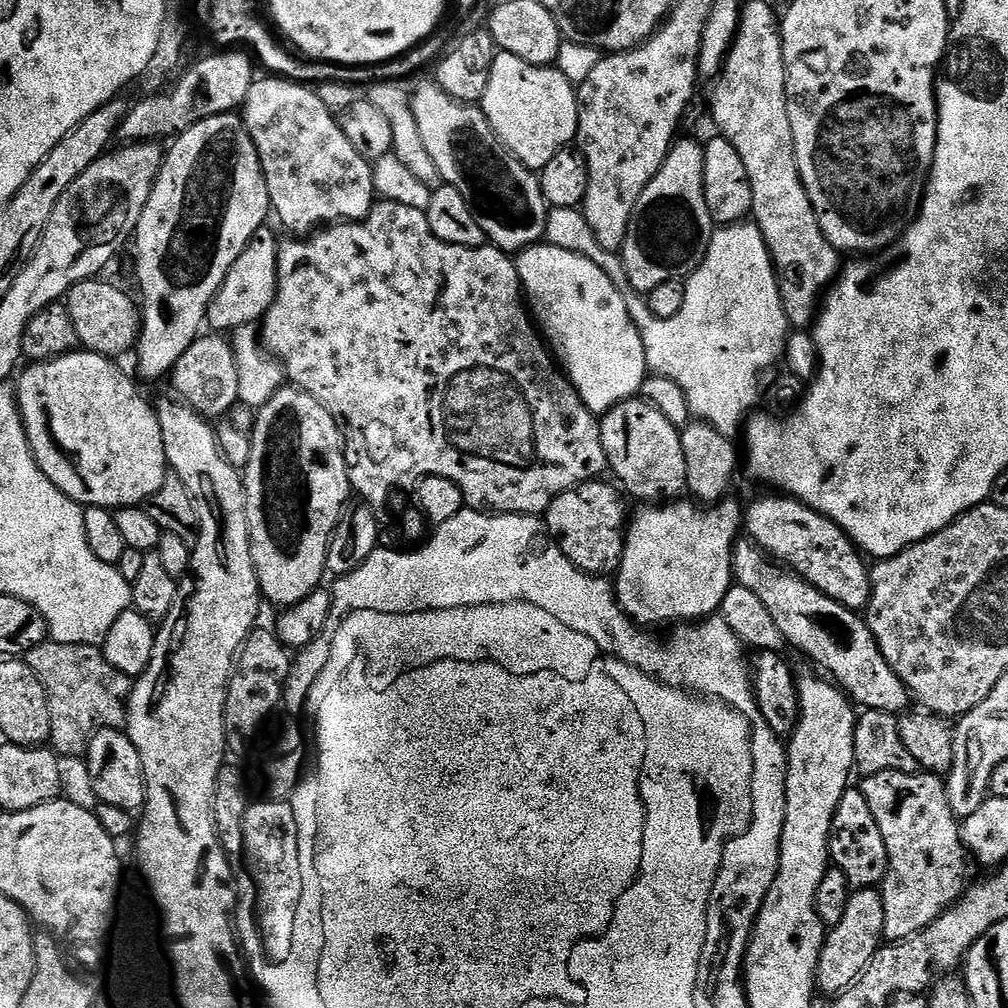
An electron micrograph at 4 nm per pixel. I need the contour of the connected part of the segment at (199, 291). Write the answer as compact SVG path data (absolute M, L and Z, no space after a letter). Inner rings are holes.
M224 112L221 116L206 118L180 133L171 144L172 149L167 149L164 165L156 176L150 202L146 202L146 210L142 210L134 237L136 280L140 283L142 301L142 327L134 357L135 375L141 381L171 377L178 358L182 358L201 335L210 302L214 294L218 294L226 274L230 274L230 266L238 262L254 234L269 223L268 216L270 220L272 212L258 150L254 150L254 142L239 115Z

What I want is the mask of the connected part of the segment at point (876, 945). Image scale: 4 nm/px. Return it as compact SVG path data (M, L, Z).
M861 888L853 891L846 902L846 914L842 922L825 935L824 949L816 967L816 983L819 991L839 994L852 987L860 975L868 969L868 963L882 947L884 940L884 898L876 888Z

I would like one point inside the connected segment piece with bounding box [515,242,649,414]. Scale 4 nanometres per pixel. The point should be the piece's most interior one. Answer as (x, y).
(582, 316)

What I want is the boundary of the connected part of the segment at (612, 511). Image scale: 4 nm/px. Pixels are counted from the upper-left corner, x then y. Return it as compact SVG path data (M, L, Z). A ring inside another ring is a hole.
M600 478L588 480L552 497L546 509L546 528L575 568L590 576L604 578L615 573L624 557L626 516L624 520L624 504L620 501L617 485L603 484L602 481Z

